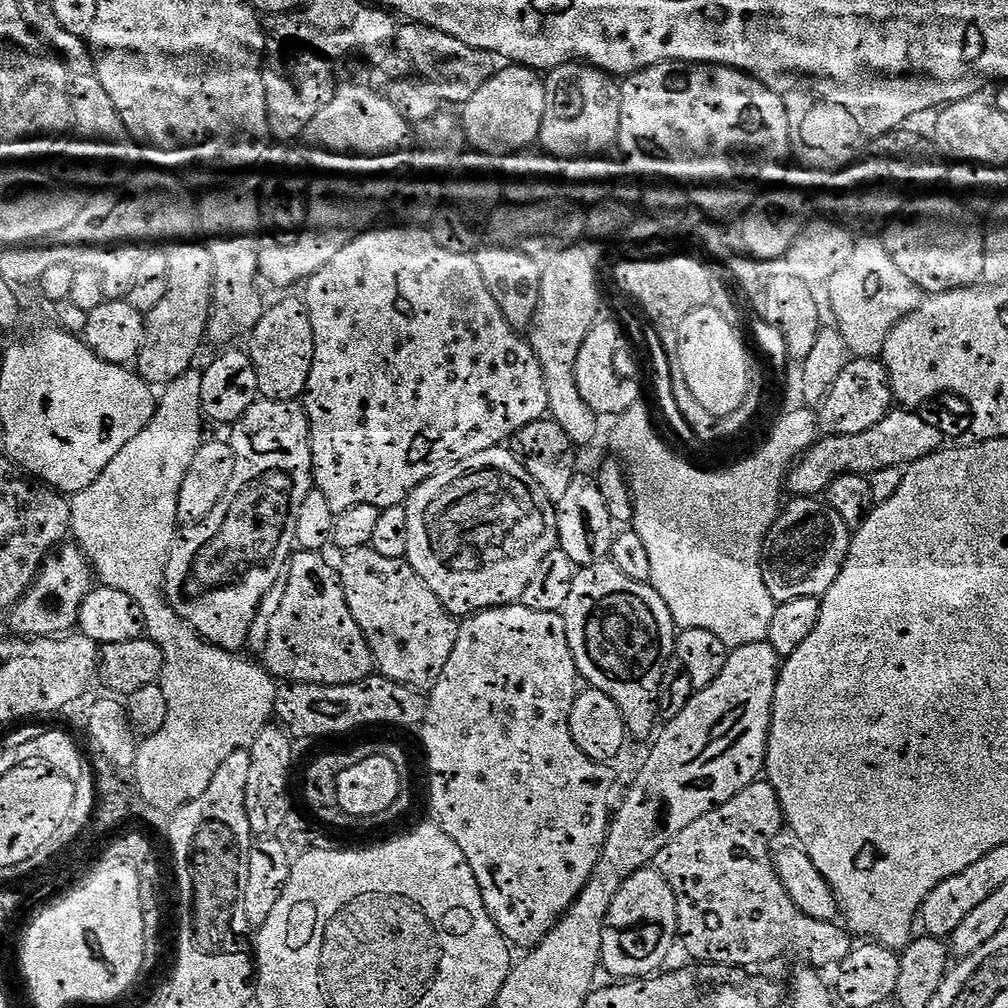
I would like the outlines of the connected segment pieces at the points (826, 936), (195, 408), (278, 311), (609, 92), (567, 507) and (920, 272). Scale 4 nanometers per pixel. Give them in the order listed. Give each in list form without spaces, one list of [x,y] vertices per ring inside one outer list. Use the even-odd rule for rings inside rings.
[[[757,778],[730,802],[686,826],[682,834],[675,836],[657,854],[655,867],[676,895],[676,913],[680,919],[678,936],[682,948],[684,944],[685,950],[696,959],[693,961],[748,966],[744,964],[768,964],[771,960],[789,956],[797,960],[797,965],[825,970],[831,964],[832,967],[840,965],[852,952],[853,937],[839,923],[810,918],[802,914],[794,902],[790,902],[790,894],[786,894],[776,873],[774,848],[768,845],[785,828],[784,811],[778,802],[778,794],[767,779]]]
[[[189,370],[163,389],[164,397],[159,397],[156,415],[126,447],[106,466],[96,481],[86,490],[75,493],[71,497],[72,526],[71,535],[76,536],[75,543],[88,558],[95,579],[105,588],[122,590],[122,594],[130,594],[144,615],[146,636],[156,641],[164,651],[164,670],[162,687],[168,703],[166,726],[154,736],[147,737],[139,745],[142,753],[142,772],[144,772],[144,792],[154,802],[154,810],[162,806],[162,814],[175,813],[176,809],[188,804],[210,786],[214,774],[230,758],[230,754],[247,749],[259,735],[260,731],[269,727],[270,721],[278,708],[278,684],[267,667],[251,664],[243,660],[243,655],[225,652],[215,644],[205,642],[193,629],[188,627],[168,604],[164,595],[164,575],[168,569],[169,559],[174,551],[172,543],[176,540],[176,524],[178,525],[178,506],[180,505],[180,487],[188,467],[194,462],[196,451],[200,449],[200,420],[202,421],[202,375],[199,371]],[[160,750],[170,754],[172,764],[164,764],[162,770],[156,770],[156,760]]]
[[[288,300],[265,311],[250,333],[252,365],[258,374],[259,395],[266,400],[299,401],[305,395],[316,353],[314,330],[303,303]]]
[[[573,62],[551,69],[550,80],[554,85],[554,91],[551,93],[548,109],[540,127],[539,147],[544,147],[541,149],[545,153],[561,158],[607,153],[607,148],[611,144],[615,145],[620,135],[620,84],[609,73],[587,62]],[[562,88],[568,88],[568,96]],[[580,88],[584,92],[582,106]],[[576,110],[580,110],[580,114],[576,114]]]
[[[577,474],[570,482],[566,494],[556,504],[556,525],[558,526],[558,548],[565,552],[570,562],[587,566],[607,561],[612,555],[612,541],[618,535],[617,525],[610,514],[606,499],[595,479]]]
[[[924,196],[913,204],[911,201],[902,215],[893,219],[887,225],[889,228],[882,232],[886,250],[890,250],[890,258],[894,258],[898,270],[902,270],[902,274],[906,274],[906,278],[910,278],[910,282],[914,282],[924,294],[953,292],[955,288],[970,288],[984,280],[985,229],[959,199],[948,196]]]

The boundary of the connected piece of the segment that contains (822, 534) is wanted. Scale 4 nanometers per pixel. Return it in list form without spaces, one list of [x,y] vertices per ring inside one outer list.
[[[796,498],[791,502],[793,504],[789,508],[787,505],[777,516],[775,524],[768,531],[768,539],[764,541],[764,581],[766,590],[770,590],[777,604],[811,596],[823,598],[830,586],[834,586],[844,563],[848,561],[848,551],[853,538],[848,524],[842,522],[842,518],[838,518],[838,514],[833,508],[829,508],[827,503],[816,498]]]

